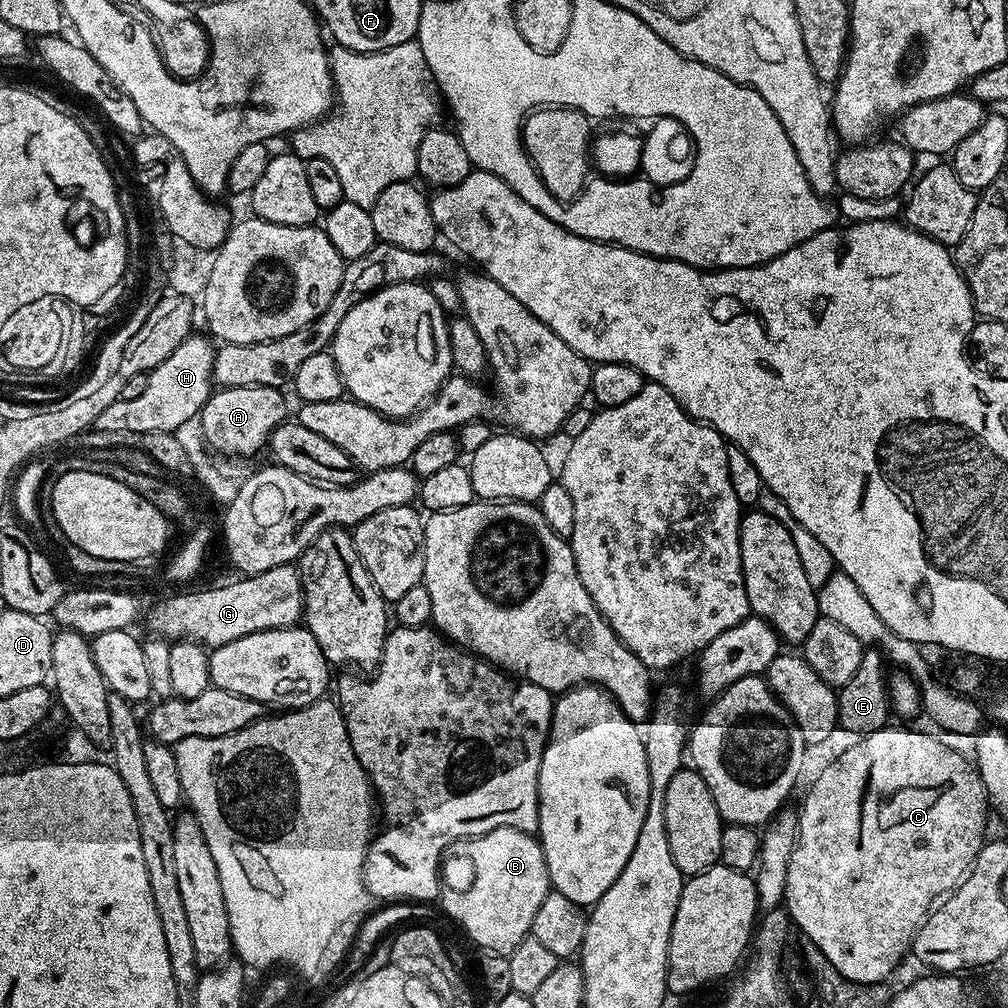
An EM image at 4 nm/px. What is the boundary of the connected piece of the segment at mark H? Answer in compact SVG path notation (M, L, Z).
M193 334L186 337L178 350L170 354L170 358L153 368L148 373L146 390L142 390L138 398L110 402L110 406L98 414L95 431L109 432L112 436L129 432L133 438L139 438L150 431L179 433L183 424L188 424L191 420L193 423L214 391L212 366L216 362L216 348L213 341L207 335L204 336Z

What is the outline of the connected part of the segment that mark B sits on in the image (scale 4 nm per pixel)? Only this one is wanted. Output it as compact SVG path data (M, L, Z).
M499 828L484 836L457 840L454 852L457 856L452 860L453 866L472 872L472 881L465 888L443 889L445 910L464 927L465 934L480 950L512 952L531 933L534 914L538 914L542 898L550 891L548 867L539 839L517 828Z

